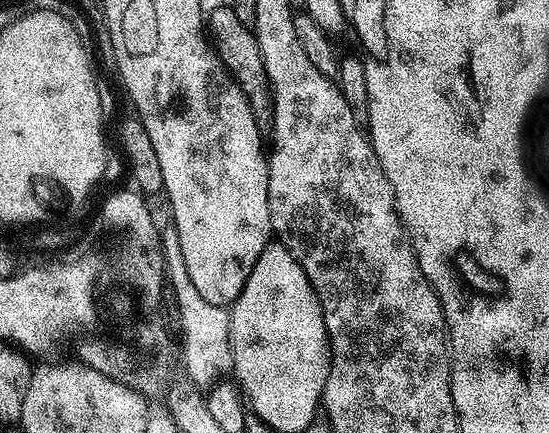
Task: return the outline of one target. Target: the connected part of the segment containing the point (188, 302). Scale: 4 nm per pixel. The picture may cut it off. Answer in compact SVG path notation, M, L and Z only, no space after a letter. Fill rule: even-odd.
M172 244L172 248L168 248L168 254L162 260L172 260L172 274L166 278L167 283L170 284L176 280L175 288L171 289L171 295L180 292L179 300L174 302L174 309L180 315L180 332L184 335L184 366L182 362L183 371L186 373L187 379L195 384L201 390L208 390L213 387L221 379L220 372L228 372L232 367L232 349L228 347L228 318L230 315L227 307L215 304L213 308L208 308L210 302L206 302L206 298L202 298L202 294L196 296L196 292L192 292L192 285L190 282L190 274L184 276L186 271L186 262L180 264L182 259L182 252L176 252L176 244Z

